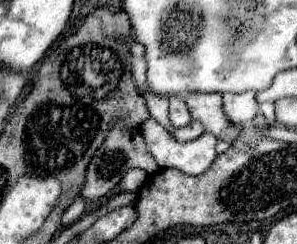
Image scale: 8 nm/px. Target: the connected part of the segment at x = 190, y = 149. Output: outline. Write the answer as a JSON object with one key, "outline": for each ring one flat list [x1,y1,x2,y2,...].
{"outline":[[149,118,145,124,141,124,141,134,145,138,147,150,161,168,177,168,181,172,201,174,217,158,217,138,209,132,201,134,191,142,179,142,167,128,163,128,157,120]]}

